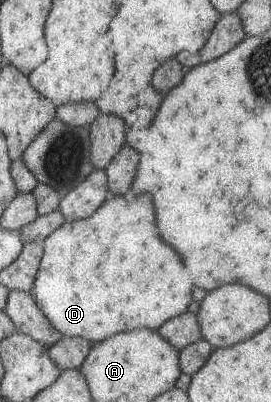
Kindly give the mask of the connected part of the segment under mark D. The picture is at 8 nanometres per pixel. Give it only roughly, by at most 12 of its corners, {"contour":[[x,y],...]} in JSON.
{"contour":[[128,190],[43,239],[30,294],[95,344],[186,312],[193,283]]}

